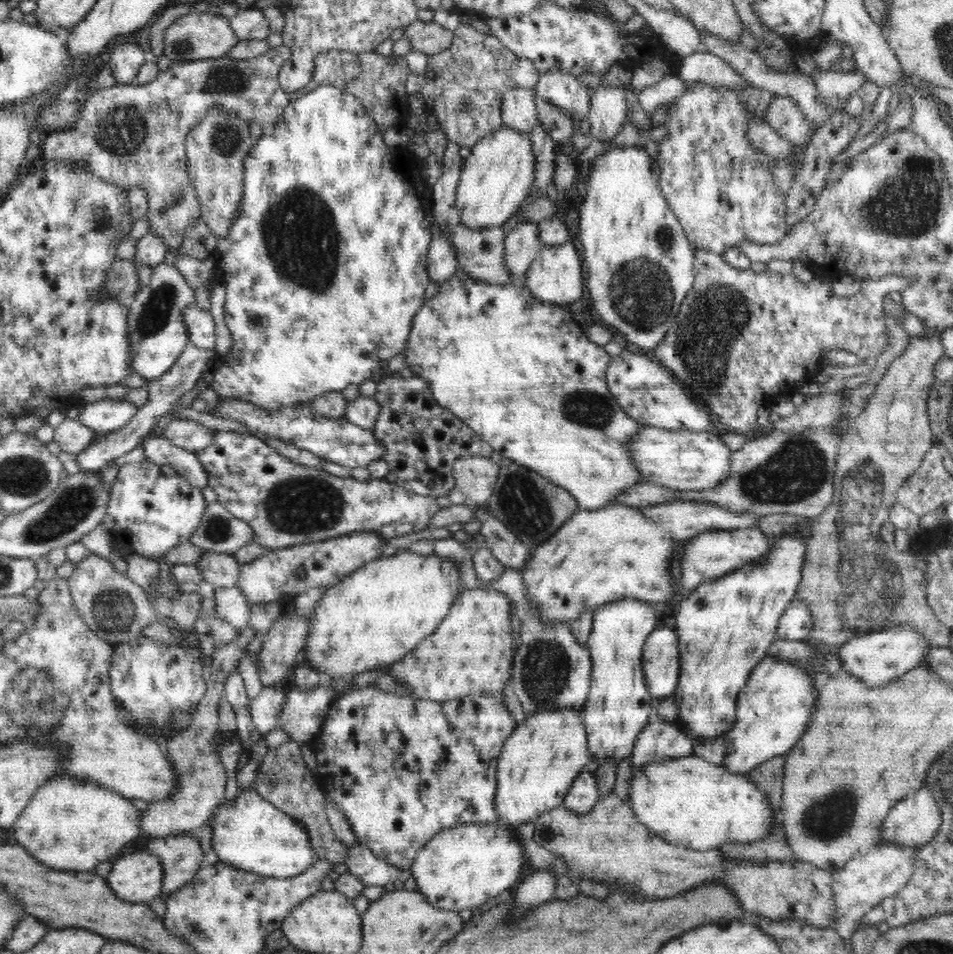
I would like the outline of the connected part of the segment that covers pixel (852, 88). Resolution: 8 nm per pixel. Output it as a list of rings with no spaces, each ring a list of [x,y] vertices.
[[[857,67],[850,72],[812,69],[812,76],[818,89],[818,97],[830,107],[830,115],[845,111],[849,96],[857,93],[860,86],[868,81]]]

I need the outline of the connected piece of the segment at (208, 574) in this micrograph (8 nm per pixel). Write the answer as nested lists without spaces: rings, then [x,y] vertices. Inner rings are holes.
[[[206,553],[196,567],[201,569],[202,582],[211,582],[215,590],[236,586],[240,578],[240,563],[230,554]]]

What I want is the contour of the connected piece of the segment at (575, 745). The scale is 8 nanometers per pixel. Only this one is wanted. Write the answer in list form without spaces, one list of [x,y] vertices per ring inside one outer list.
[[[566,707],[559,709],[550,710],[539,710],[534,711],[531,715],[526,716],[522,724],[517,724],[514,730],[510,733],[510,736],[504,741],[502,752],[500,752],[498,764],[497,764],[497,788],[496,788],[496,809],[500,813],[500,820],[498,824],[502,825],[504,829],[512,832],[512,834],[517,835],[517,828],[520,824],[528,824],[528,822],[535,823],[535,818],[542,813],[548,813],[549,810],[556,808],[563,804],[564,797],[570,788],[570,785],[574,782],[575,778],[584,770],[584,766],[588,764],[589,761],[589,748],[587,743],[586,729],[584,728],[584,723],[582,723],[583,714],[574,707]]]

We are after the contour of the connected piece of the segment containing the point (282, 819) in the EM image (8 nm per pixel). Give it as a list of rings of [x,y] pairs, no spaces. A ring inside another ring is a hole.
[[[255,789],[240,792],[235,801],[223,799],[214,810],[212,848],[218,860],[244,871],[274,878],[292,878],[316,861],[310,836],[300,822],[264,800]]]

